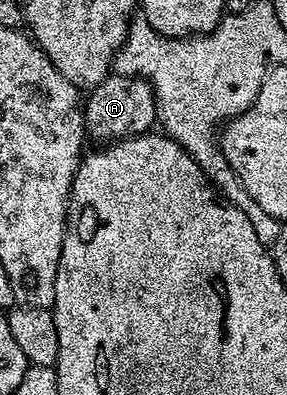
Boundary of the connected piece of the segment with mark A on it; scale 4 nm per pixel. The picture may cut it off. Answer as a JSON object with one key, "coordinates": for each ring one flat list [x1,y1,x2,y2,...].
{"coordinates":[[112,72,86,95,83,124,86,137,96,138,99,144,114,144,124,138,134,138,136,134,148,133,156,125,155,89,143,78]]}

